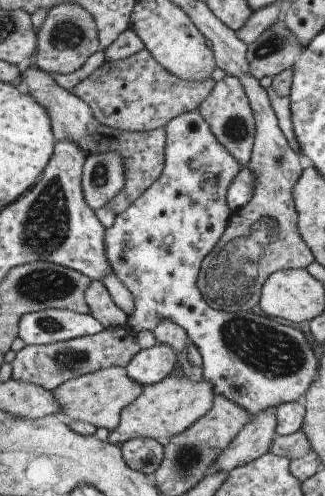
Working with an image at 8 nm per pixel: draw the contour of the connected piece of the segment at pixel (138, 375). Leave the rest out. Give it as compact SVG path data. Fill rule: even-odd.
M155 343L151 348L134 354L124 369L128 379L143 388L168 376L174 367L174 361L177 361L177 356L173 349Z

